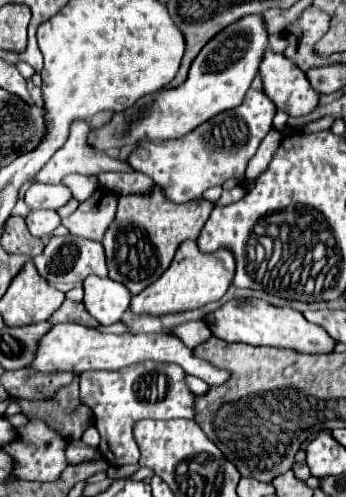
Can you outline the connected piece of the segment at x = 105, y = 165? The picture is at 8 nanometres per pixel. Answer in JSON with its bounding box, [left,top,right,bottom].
[34,121,134,184]

